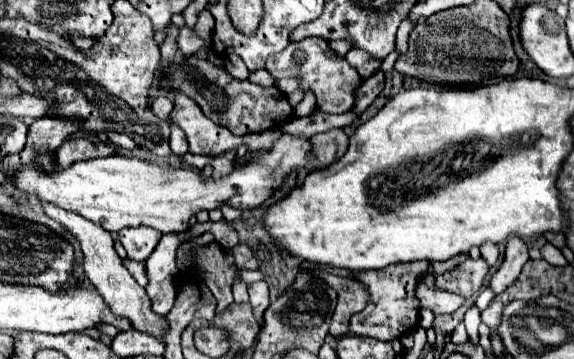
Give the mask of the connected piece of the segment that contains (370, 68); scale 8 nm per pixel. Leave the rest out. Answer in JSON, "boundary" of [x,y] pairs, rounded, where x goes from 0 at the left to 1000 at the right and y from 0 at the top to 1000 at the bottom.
{"boundary":[[[615,131],[605,153],[601,153],[601,164],[625,198],[625,203],[632,203],[636,214],[646,214],[653,198],[660,198],[660,187],[664,187],[664,170],[660,164],[653,164],[650,153],[643,153],[639,142],[632,142],[632,136],[622,136],[622,131]]]}

